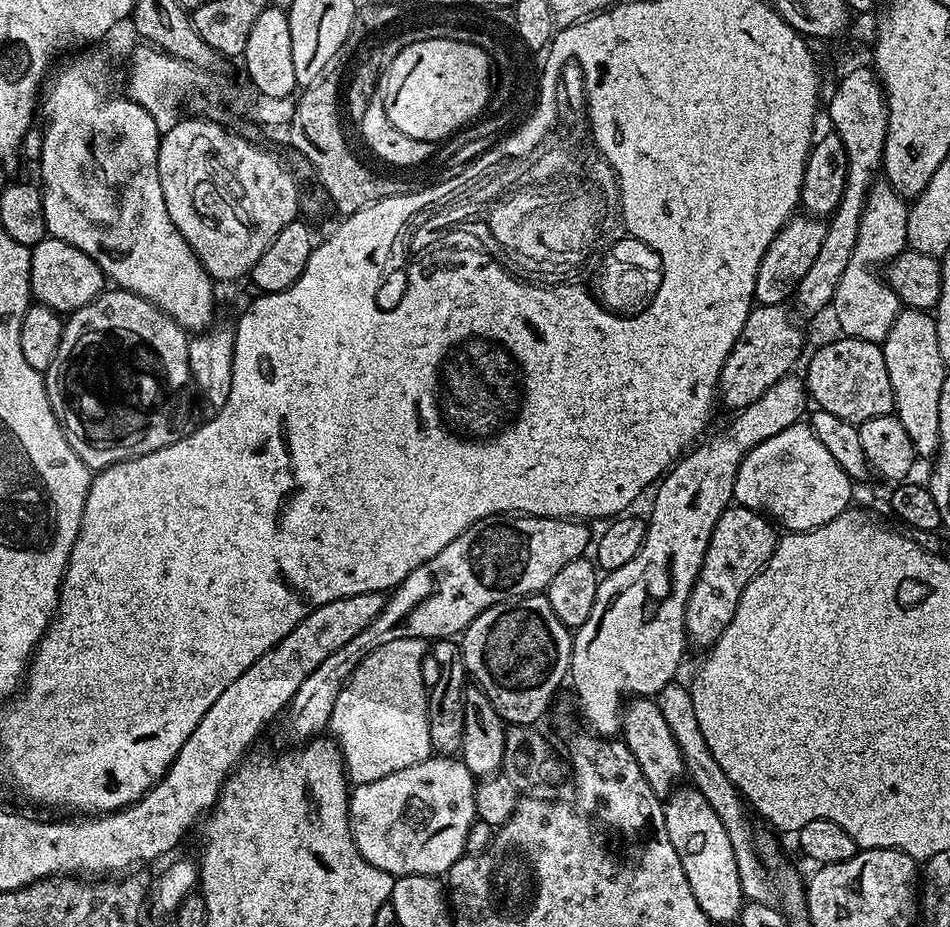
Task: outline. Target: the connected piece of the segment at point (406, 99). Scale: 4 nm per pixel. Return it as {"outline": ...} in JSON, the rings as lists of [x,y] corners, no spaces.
{"outline":[[[428,40],[406,46],[393,58],[379,80],[378,98],[384,104],[386,118],[390,118],[390,122],[398,126],[402,134],[410,134],[410,138],[419,140],[439,142],[446,139],[451,132],[458,131],[463,124],[470,123],[480,111],[485,111],[489,107],[489,97],[493,88],[494,64],[479,43]]]}

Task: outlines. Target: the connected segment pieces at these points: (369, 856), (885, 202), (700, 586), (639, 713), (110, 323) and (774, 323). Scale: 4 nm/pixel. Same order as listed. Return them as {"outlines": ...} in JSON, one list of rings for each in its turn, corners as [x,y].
{"outlines":[[[[439,754],[414,766],[406,766],[406,770],[394,770],[394,774],[386,774],[386,778],[355,785],[348,797],[348,825],[362,858],[370,862],[370,866],[378,866],[378,870],[386,870],[395,877],[443,877],[454,862],[465,855],[468,847],[468,835],[478,819],[476,786],[477,781],[470,770],[466,770],[463,760]]],[[[886,179],[873,181],[859,220],[854,254],[851,255],[850,265],[839,279],[832,303],[845,337],[883,343],[894,318],[901,310],[902,305],[896,292],[889,287],[881,273],[879,276],[874,265],[885,265],[898,253],[905,251],[908,243],[908,210],[907,201],[902,199]]],[[[729,506],[721,514],[686,606],[684,630],[688,633],[689,645],[697,644],[701,650],[707,650],[722,630],[730,626],[730,618],[734,618],[734,610],[746,586],[767,566],[776,549],[777,539],[773,521],[755,508]]],[[[637,696],[623,705],[622,739],[630,754],[634,754],[634,762],[642,766],[642,775],[650,782],[650,790],[654,790],[656,796],[667,798],[683,781],[680,779],[685,779],[682,750],[678,750],[678,742],[674,742],[674,734],[670,734],[670,726],[666,726],[666,718],[662,718],[655,699]]],[[[123,290],[101,292],[64,320],[60,345],[44,373],[44,385],[56,420],[64,429],[64,437],[87,468],[108,468],[111,464],[162,450],[177,440],[172,419],[180,404],[176,395],[190,384],[189,339],[185,329],[146,302],[146,298]]],[[[784,304],[753,307],[752,313],[746,318],[746,326],[742,326],[742,334],[738,334],[738,342],[734,342],[720,371],[719,403],[724,403],[731,410],[750,406],[750,402],[758,402],[758,398],[762,398],[770,386],[793,371],[800,351],[806,348],[806,332],[803,327],[796,325],[794,317],[788,316],[786,309]]]]}

